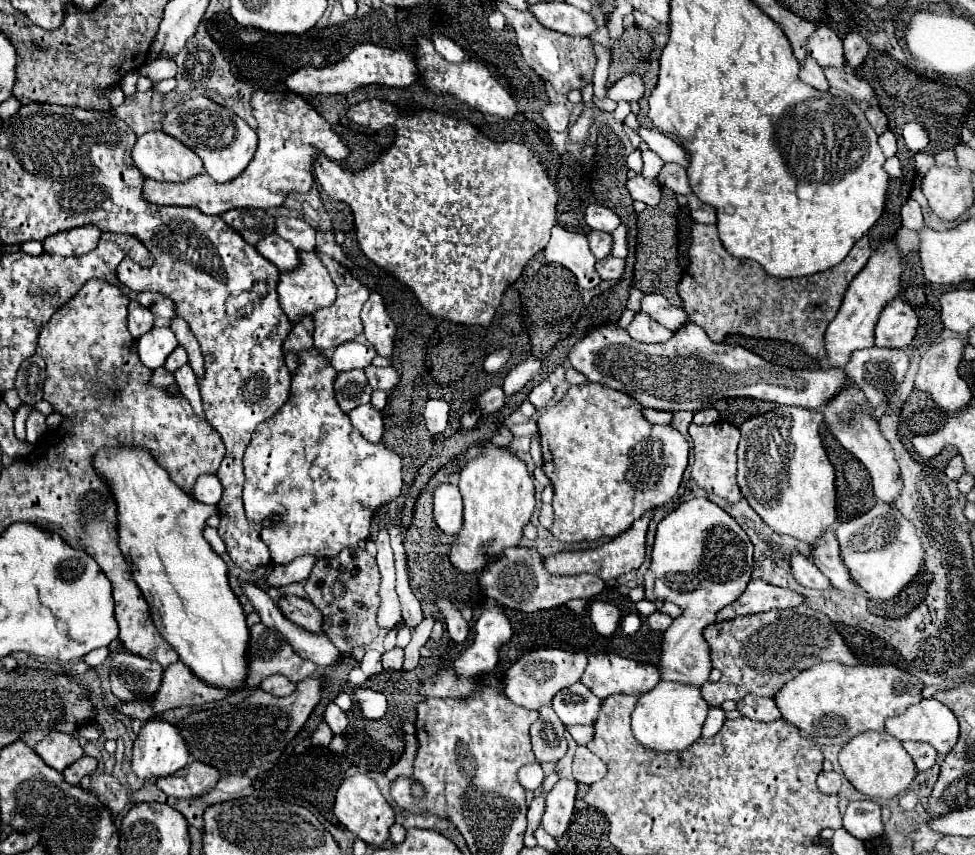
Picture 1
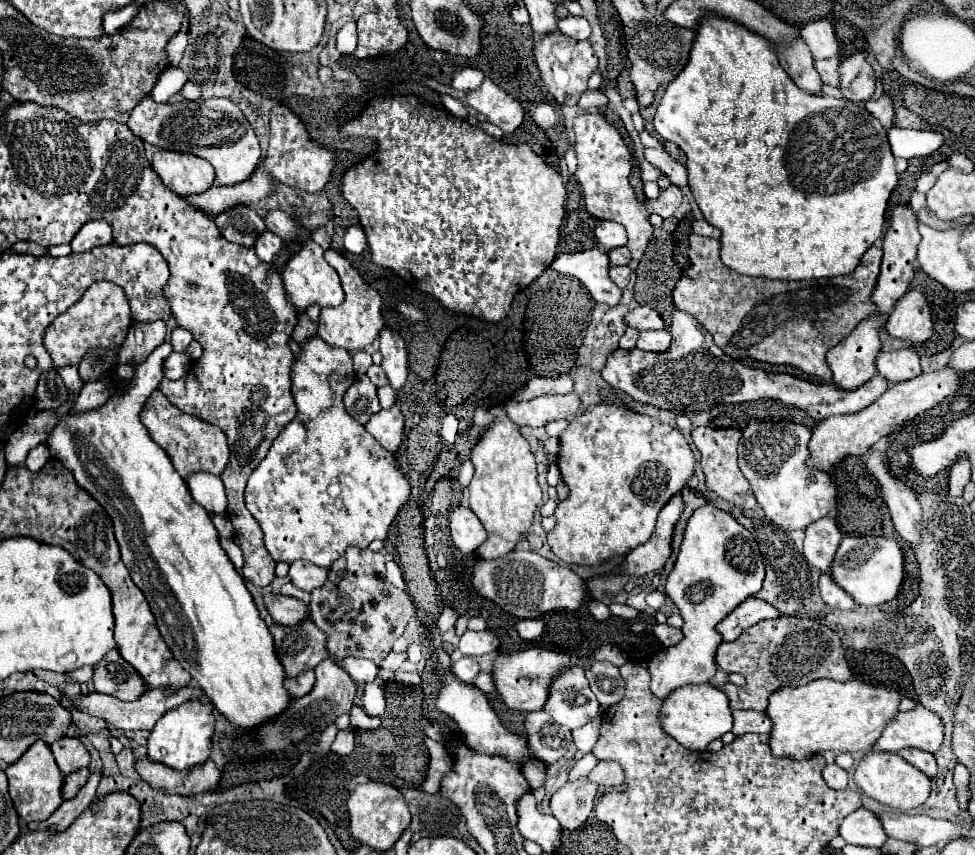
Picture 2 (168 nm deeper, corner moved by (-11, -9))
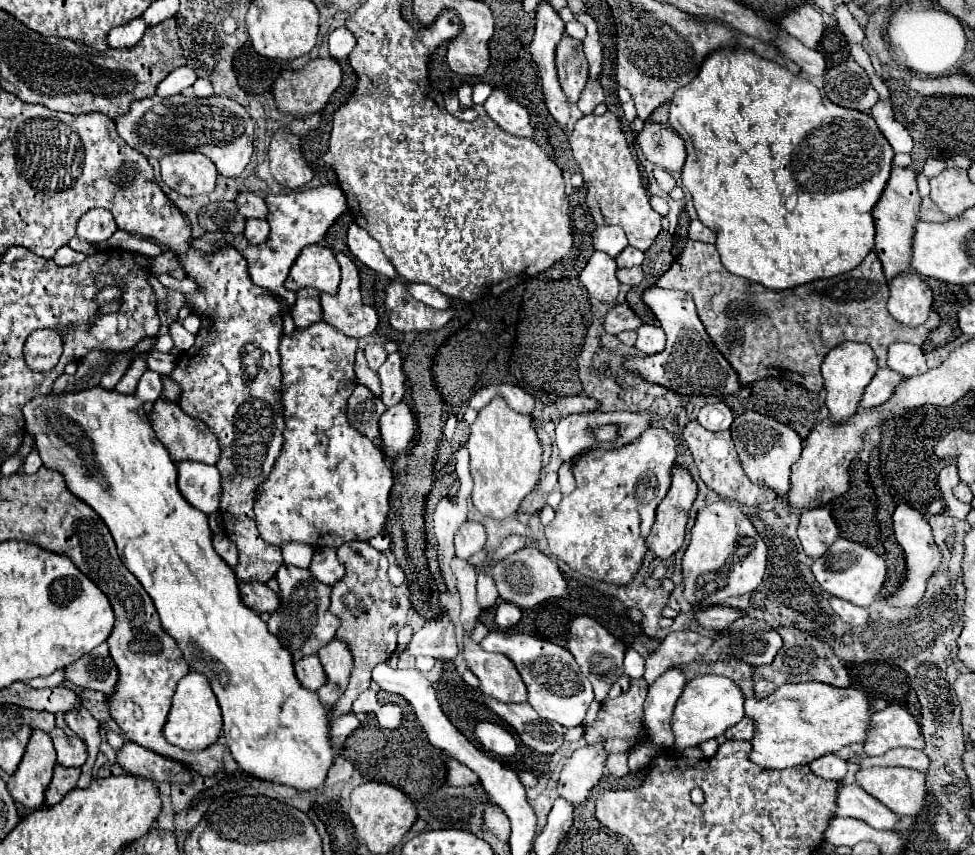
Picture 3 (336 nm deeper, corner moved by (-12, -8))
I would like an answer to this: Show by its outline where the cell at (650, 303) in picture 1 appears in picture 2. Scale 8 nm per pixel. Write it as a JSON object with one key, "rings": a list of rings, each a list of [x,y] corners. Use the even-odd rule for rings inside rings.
{"rings":[[[638,306],[636,310],[626,314],[626,324],[636,330],[660,330],[664,328],[664,320],[650,306]]]}

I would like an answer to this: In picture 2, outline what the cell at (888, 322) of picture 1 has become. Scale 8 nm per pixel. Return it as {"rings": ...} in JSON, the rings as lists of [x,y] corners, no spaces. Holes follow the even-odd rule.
{"rings":[[[910,288],[894,306],[892,314],[888,316],[886,330],[894,338],[904,338],[914,344],[926,342],[932,332],[932,312],[928,300],[922,292]]]}

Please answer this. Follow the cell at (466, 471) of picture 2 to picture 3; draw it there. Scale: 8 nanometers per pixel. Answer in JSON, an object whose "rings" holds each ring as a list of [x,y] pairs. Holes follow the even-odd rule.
{"rings":[[[465,447],[457,451],[457,477],[460,481],[456,503],[447,503],[441,499],[435,509],[433,525],[435,525],[435,537],[437,537],[437,559],[441,573],[445,577],[449,593],[455,591],[455,577],[451,573],[451,561],[455,557],[455,547],[453,547],[453,535],[457,533],[459,525],[467,521],[467,499],[470,497],[473,489],[473,477],[469,473],[469,453]]]}

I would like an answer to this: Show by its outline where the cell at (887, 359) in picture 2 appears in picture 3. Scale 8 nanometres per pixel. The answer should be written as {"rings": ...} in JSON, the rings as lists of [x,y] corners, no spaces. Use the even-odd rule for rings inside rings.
{"rings":[[[893,343],[893,345],[889,345],[887,367],[897,371],[903,377],[921,375],[921,373],[927,371],[921,347],[911,345],[911,343]]]}

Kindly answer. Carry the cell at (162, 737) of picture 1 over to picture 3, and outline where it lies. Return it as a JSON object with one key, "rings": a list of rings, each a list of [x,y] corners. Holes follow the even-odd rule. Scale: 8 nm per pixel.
{"rings":[[[191,671],[187,677],[179,681],[175,689],[173,705],[171,705],[167,723],[163,727],[165,741],[185,751],[203,751],[211,747],[213,743],[217,743],[221,729],[223,729],[223,719],[221,719],[221,711],[219,711],[219,705],[211,691],[209,681],[201,673]]]}

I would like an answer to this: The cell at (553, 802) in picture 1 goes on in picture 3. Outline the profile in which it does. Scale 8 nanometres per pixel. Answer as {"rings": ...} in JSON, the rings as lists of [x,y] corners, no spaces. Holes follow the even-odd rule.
{"rings":[[[601,743],[585,745],[577,749],[565,763],[559,777],[557,793],[573,807],[579,807],[589,799],[591,789],[599,783],[603,773],[605,773],[603,745]]]}

